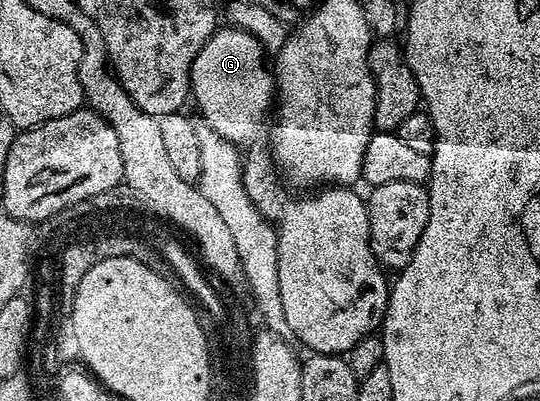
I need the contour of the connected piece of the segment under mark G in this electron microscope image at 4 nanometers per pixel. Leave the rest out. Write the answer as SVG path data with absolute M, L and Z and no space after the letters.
M232 24L226 27L226 30L214 30L207 44L199 48L199 56L195 56L189 73L192 101L197 101L205 117L202 118L204 125L219 132L223 140L240 150L243 188L247 190L247 196L251 196L255 208L259 208L268 222L275 224L279 256L279 300L283 300L283 316L287 320L289 334L297 337L306 346L306 351L314 354L348 355L349 349L356 342L380 331L391 289L387 278L385 282L386 271L371 248L369 207L366 199L362 195L360 198L353 188L331 186L298 196L282 181L273 165L273 156L269 153L270 111L275 106L274 71L265 67L266 51L254 34L239 30Z

